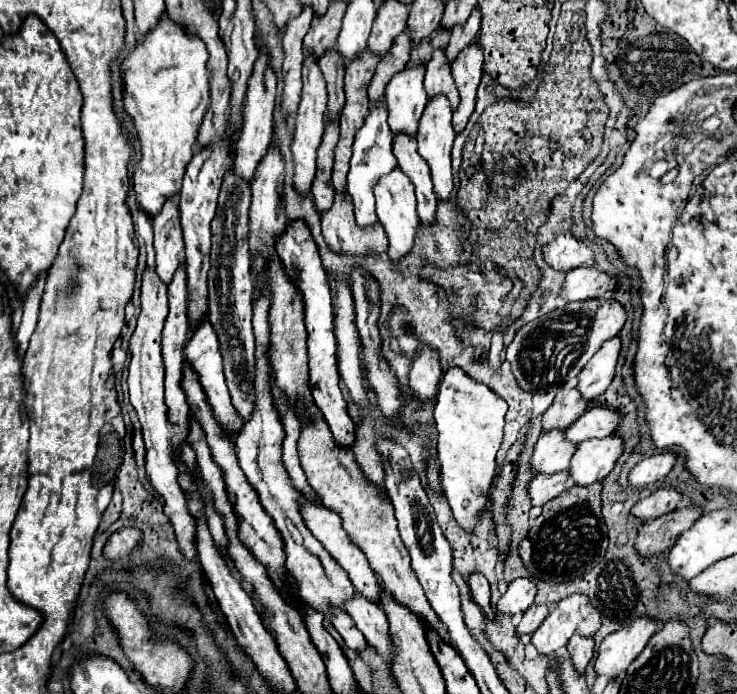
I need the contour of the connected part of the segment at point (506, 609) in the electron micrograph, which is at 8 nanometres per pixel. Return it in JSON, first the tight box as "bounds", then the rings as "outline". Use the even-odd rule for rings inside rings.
{"bounds":[496,577,536,615],"outline":[[[520,577],[508,585],[508,591],[500,597],[496,609],[500,613],[510,613],[510,615],[524,613],[534,603],[534,597],[536,597],[536,583],[532,579]]]}

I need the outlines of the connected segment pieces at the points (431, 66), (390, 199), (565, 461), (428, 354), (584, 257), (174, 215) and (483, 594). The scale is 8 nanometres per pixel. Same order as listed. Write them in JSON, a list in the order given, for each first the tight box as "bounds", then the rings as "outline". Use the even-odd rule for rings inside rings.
[{"bounds":[424,49,460,109],"outline":[[[436,49],[430,63],[426,65],[426,79],[424,79],[424,87],[428,97],[432,95],[446,95],[450,99],[452,109],[458,107],[460,99],[458,99],[458,89],[454,87],[454,79],[450,75],[450,61],[444,53],[444,49]]]},{"bounds":[374,167,420,261],"outline":[[[394,167],[394,171],[390,171],[390,175],[384,175],[378,181],[378,187],[374,187],[374,197],[376,197],[376,215],[378,215],[380,223],[384,225],[388,241],[390,241],[388,255],[394,261],[398,261],[402,255],[406,255],[412,249],[414,233],[420,223],[418,213],[416,213],[414,185],[410,183],[410,179],[406,179],[406,175],[400,171],[400,167]]]},{"bounds":[532,429,578,473],"outline":[[[566,429],[544,431],[532,455],[534,471],[536,473],[556,473],[556,471],[566,469],[570,465],[574,449],[578,449],[578,445],[566,439]]]},{"bounds":[410,345,442,401],"outline":[[[420,345],[420,351],[416,355],[416,359],[412,361],[412,369],[410,369],[410,387],[412,391],[418,395],[420,401],[430,399],[436,393],[436,385],[440,381],[442,369],[440,369],[440,361],[438,361],[438,351]]]},{"bounds":[544,231,594,273],"outline":[[[564,231],[544,247],[544,259],[556,271],[566,273],[574,267],[594,263],[594,253],[580,239],[576,239],[570,231]]]},{"bounds":[152,199,182,283],"outline":[[[166,199],[162,211],[152,219],[156,273],[164,283],[172,281],[182,255],[182,227],[178,223],[178,199]]]},{"bounds":[468,573,496,621],"outline":[[[472,573],[468,577],[468,589],[470,589],[470,601],[476,603],[490,621],[494,621],[496,613],[490,607],[490,585],[488,585],[488,579],[482,573]]]}]

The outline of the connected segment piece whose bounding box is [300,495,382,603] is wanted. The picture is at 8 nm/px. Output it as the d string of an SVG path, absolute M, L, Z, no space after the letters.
M300 495L300 503L302 503L302 515L304 515L304 521L306 521L306 527L312 531L312 535L342 565L342 569L348 573L348 577L350 577L352 585L356 587L356 591L366 595L372 603L378 603L378 597L382 593L382 585L378 583L374 571L370 571L370 565L366 563L366 555L362 555L362 549L354 547L354 543L350 543L350 537L346 535L346 531L342 531L342 519L338 519L338 515L334 515L334 511L330 511L322 503L310 503L302 495Z

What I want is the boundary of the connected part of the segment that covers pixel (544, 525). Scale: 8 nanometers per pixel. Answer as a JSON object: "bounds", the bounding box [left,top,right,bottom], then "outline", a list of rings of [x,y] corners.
{"bounds":[520,483,608,583],"outline":[[[602,483],[590,487],[570,487],[556,499],[544,505],[540,517],[536,517],[526,539],[520,543],[520,557],[536,581],[562,583],[580,577],[594,569],[608,547],[606,525],[600,513]]]}

